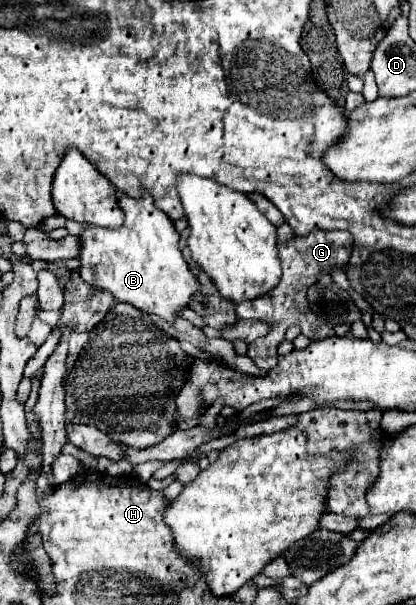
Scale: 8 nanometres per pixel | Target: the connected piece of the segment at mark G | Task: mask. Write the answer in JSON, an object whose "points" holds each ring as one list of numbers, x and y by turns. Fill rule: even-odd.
{"points":[[315,229,307,235,297,235,285,243,279,243,277,247,279,247,279,259,283,267,283,275,277,287,271,289,267,295,261,295,253,301,243,301,237,305,239,319,257,319,269,325,269,333,257,339,255,343,249,343,249,349,247,349,247,357,251,357,261,371,271,371,277,365,277,345,283,341,287,327,299,327,301,333,309,337,311,341,323,341,327,337,333,337,331,331,325,335,325,331,317,327,315,313,311,311,307,301,307,291,319,279,319,273,333,275,335,269,343,269,347,265,351,257,351,249,353,249,353,239,351,239,351,233,347,231]]}

